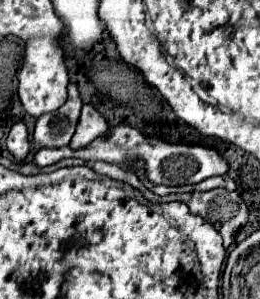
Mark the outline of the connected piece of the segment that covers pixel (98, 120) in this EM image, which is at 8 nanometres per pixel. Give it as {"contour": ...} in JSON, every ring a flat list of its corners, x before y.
{"contour":[[83,105,81,117,79,117,79,123,77,123,77,129,75,129,75,135,69,143,69,147,71,149,81,149,81,147,89,145,89,141,93,141,95,137,105,135,107,131,109,131,109,125,103,119,103,115,95,107]]}

